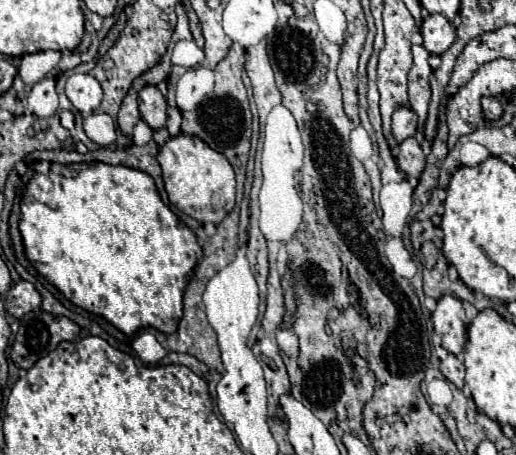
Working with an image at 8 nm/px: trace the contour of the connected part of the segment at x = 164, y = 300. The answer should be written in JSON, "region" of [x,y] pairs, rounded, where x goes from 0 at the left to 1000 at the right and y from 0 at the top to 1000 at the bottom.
{"region":[[[103,358],[95,385],[72,380],[48,411],[37,508],[60,582],[141,670],[196,692],[242,736],[285,719],[339,732],[355,697],[355,640],[390,574],[390,543],[374,508],[312,442],[285,380],[207,358]]]}

